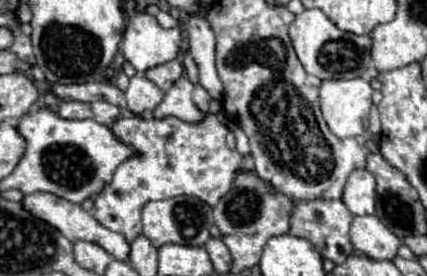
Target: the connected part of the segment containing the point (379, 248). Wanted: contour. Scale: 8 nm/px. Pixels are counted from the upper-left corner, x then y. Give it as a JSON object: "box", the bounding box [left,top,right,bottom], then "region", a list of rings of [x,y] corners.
{"box":[350,216,400,260],"region":[[[354,216],[350,238],[358,252],[374,260],[392,260],[400,246],[398,236],[390,234],[376,216]]]}

